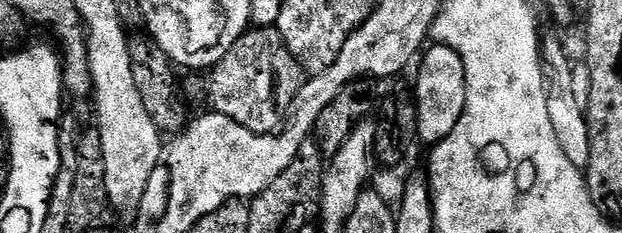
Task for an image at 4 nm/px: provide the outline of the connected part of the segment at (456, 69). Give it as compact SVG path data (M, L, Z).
M443 45L429 46L419 63L420 72L416 75L416 91L414 90L418 109L416 134L421 144L435 145L452 132L454 125L458 125L462 117L466 105L466 69L462 65L462 57L458 57L454 49Z

